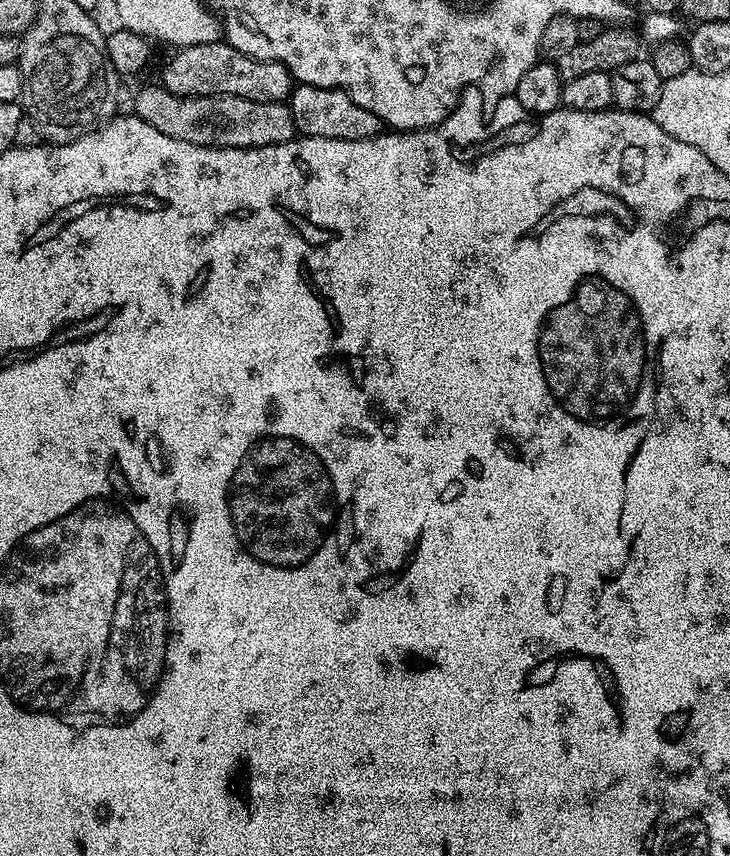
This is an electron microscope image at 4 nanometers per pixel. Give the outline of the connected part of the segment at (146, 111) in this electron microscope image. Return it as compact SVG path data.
M156 82L137 94L134 115L142 118L142 122L150 122L154 130L162 130L162 134L170 134L170 138L178 138L182 142L194 142L198 146L207 148L261 148L290 142L298 136L294 126L294 114L287 103L250 102L246 98L233 96L175 96Z

